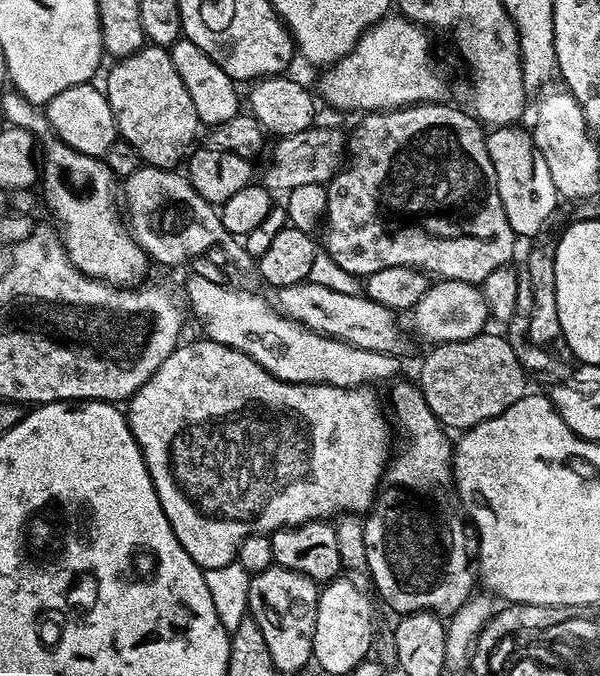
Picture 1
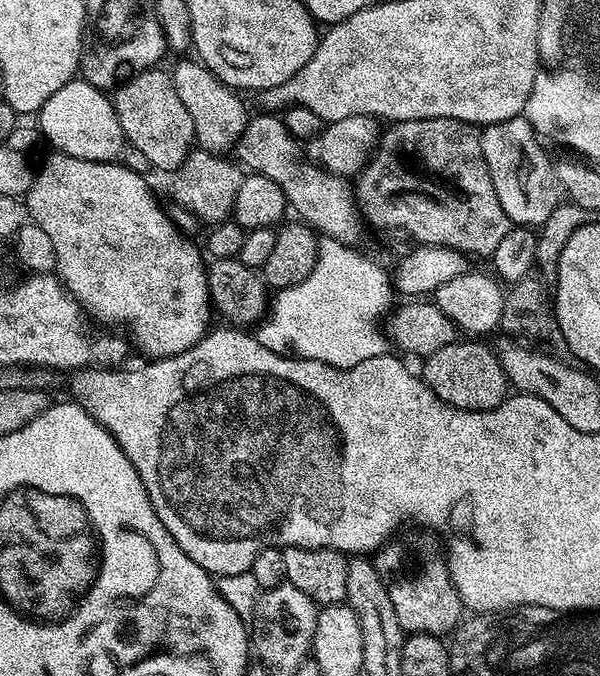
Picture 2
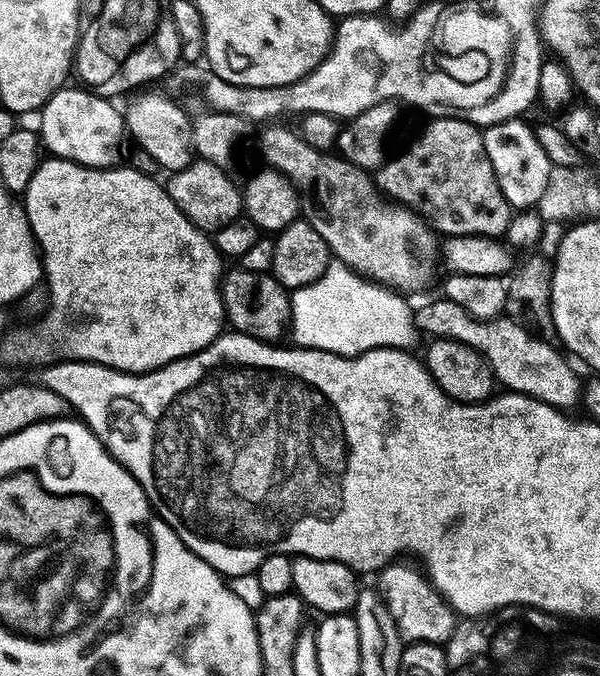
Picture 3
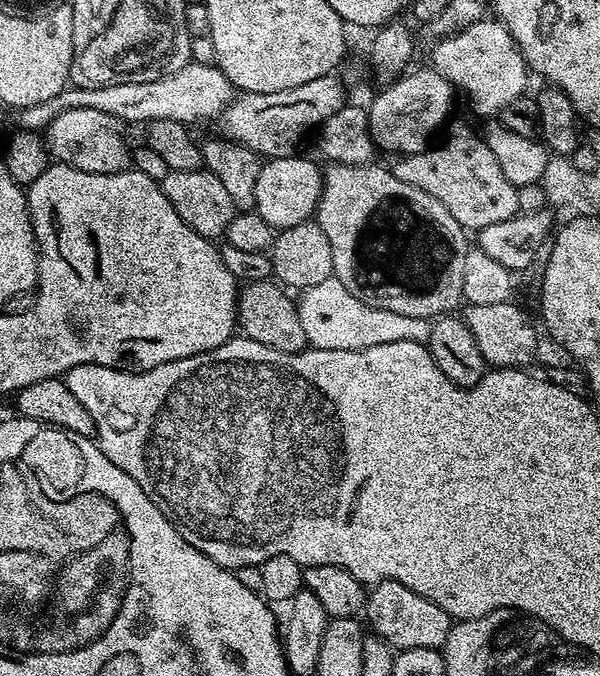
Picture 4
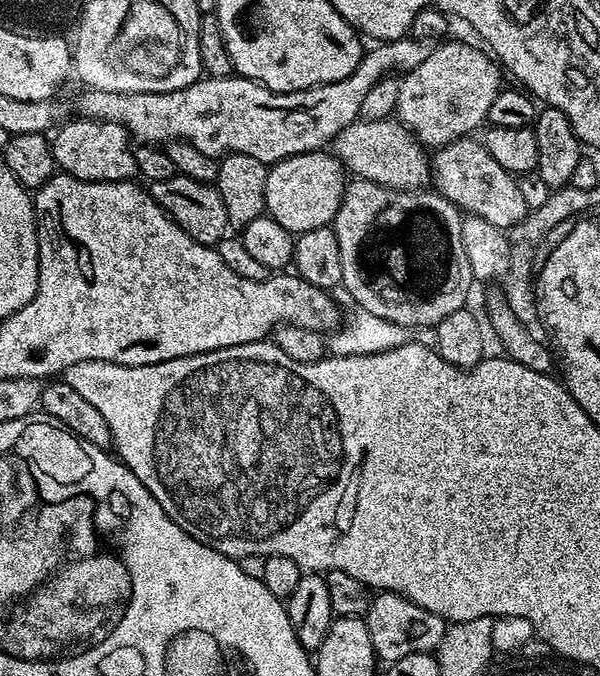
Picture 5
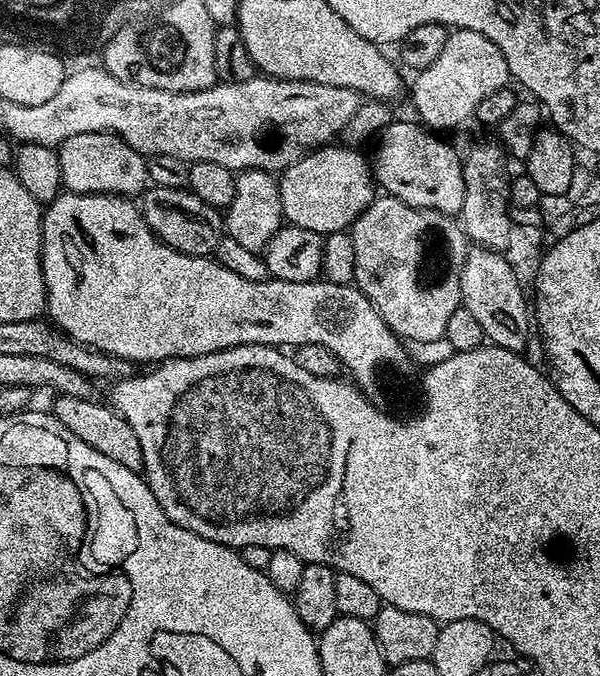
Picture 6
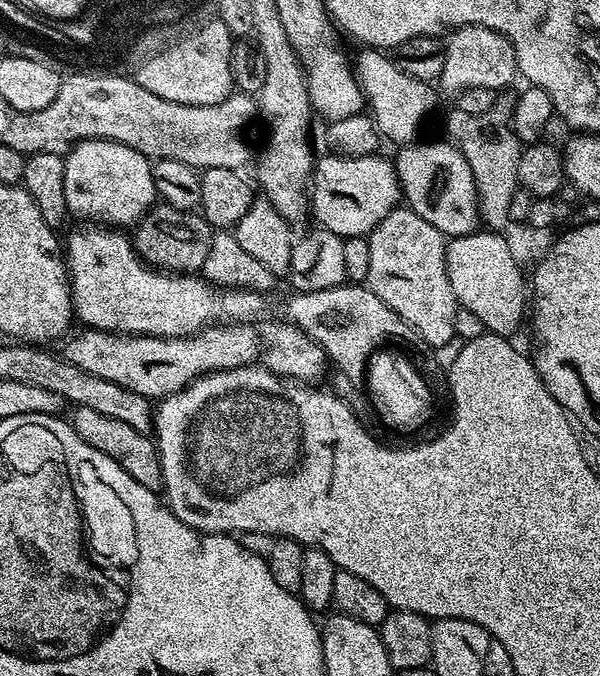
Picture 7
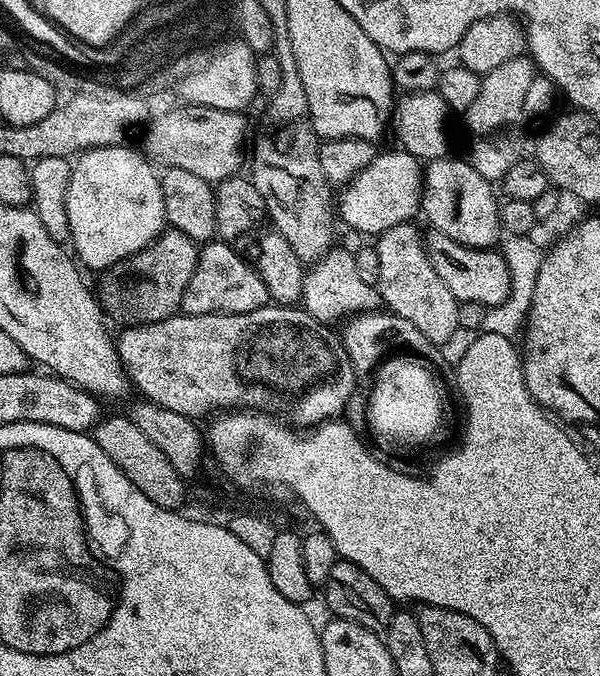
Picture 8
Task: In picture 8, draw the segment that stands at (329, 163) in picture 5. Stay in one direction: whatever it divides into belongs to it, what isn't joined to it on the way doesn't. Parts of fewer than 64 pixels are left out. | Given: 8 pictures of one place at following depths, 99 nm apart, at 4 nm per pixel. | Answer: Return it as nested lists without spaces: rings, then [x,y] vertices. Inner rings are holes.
[[[396,146],[393,147],[393,152],[384,152],[384,150],[377,151],[376,156],[370,162],[370,166],[366,166],[363,170],[360,171],[358,175],[353,177],[352,180],[347,181],[339,189],[338,192],[338,220],[345,224],[348,228],[353,228],[356,232],[365,232],[366,235],[372,236],[371,238],[379,237],[380,233],[385,232],[386,230],[390,230],[394,226],[398,226],[399,224],[409,223],[413,218],[412,215],[417,215],[420,212],[420,194],[424,189],[424,168],[422,167],[421,161],[417,160],[414,154],[410,154],[409,152],[404,151],[403,148]]]

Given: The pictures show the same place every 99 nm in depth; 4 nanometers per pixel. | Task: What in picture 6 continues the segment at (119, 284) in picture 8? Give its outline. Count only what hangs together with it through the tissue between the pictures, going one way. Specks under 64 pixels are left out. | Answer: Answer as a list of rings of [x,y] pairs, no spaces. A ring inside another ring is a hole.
[[[149,187],[139,197],[138,207],[152,233],[166,246],[182,254],[211,257],[226,235],[221,209],[202,202],[198,194],[187,188]]]

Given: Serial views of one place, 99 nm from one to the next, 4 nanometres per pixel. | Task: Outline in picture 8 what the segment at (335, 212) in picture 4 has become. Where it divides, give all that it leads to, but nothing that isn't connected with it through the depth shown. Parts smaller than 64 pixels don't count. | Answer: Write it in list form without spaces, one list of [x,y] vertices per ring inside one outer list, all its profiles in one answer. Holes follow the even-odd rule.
[[[411,223],[399,224],[380,233],[374,244],[378,254],[378,282],[374,287],[387,311],[418,326],[418,330],[422,330],[422,334],[426,334],[432,344],[439,346],[458,328],[460,301],[454,298],[446,282],[438,278],[424,249],[422,232],[420,236],[419,230],[412,227]]]

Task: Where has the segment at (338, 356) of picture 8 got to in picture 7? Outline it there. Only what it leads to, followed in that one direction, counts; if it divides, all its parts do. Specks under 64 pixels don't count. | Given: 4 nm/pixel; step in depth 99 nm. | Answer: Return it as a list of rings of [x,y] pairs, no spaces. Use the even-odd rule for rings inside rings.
[[[261,318],[241,324],[213,324],[190,336],[130,336],[85,327],[80,330],[84,332],[73,331],[63,341],[65,344],[62,355],[74,366],[90,374],[98,374],[98,378],[106,378],[106,382],[118,382],[118,386],[126,386],[126,390],[134,390],[134,394],[142,394],[149,398],[169,396],[185,388],[197,376],[205,376],[208,372],[221,372],[223,368],[238,368],[241,364],[260,364],[274,374],[301,382],[316,382],[320,375],[324,376],[324,367],[328,368],[330,364],[324,354],[324,347],[314,338],[310,338],[297,324],[287,319],[268,319]]]

